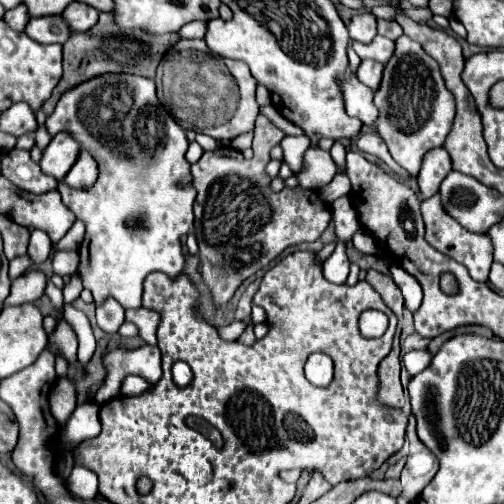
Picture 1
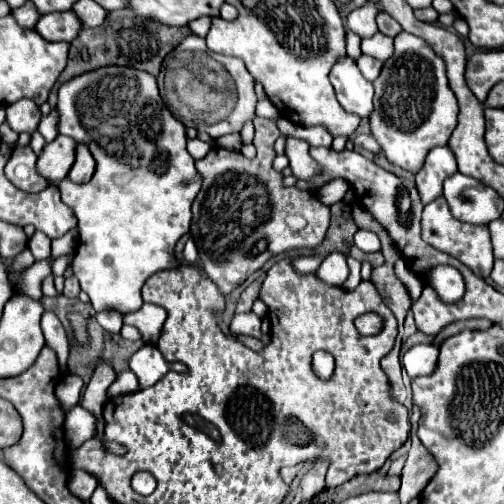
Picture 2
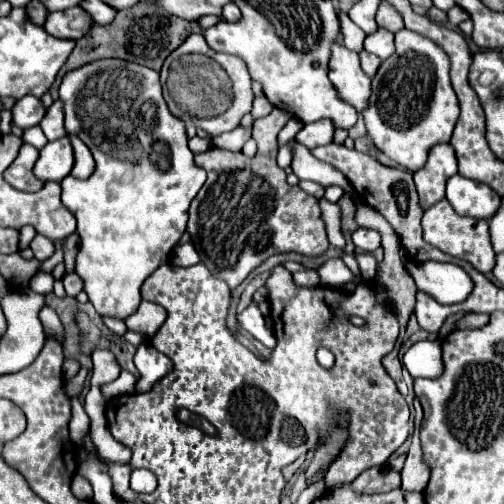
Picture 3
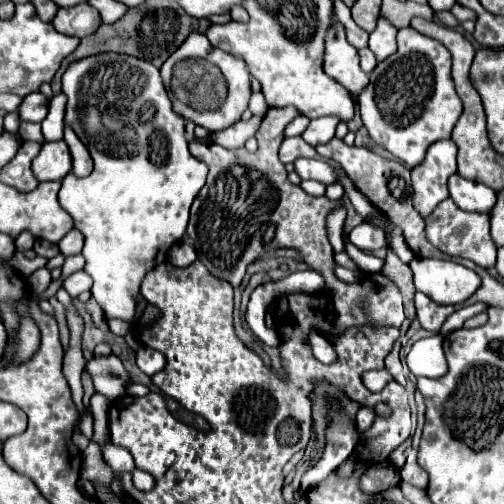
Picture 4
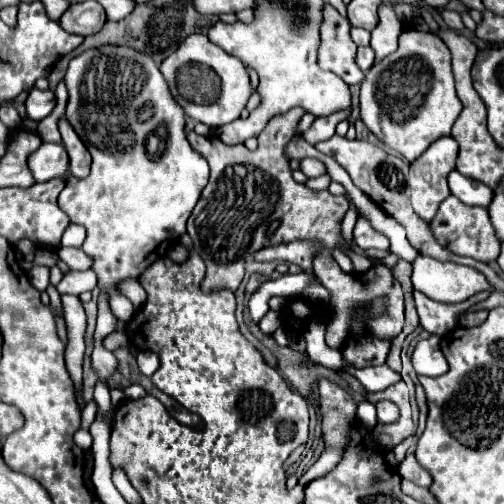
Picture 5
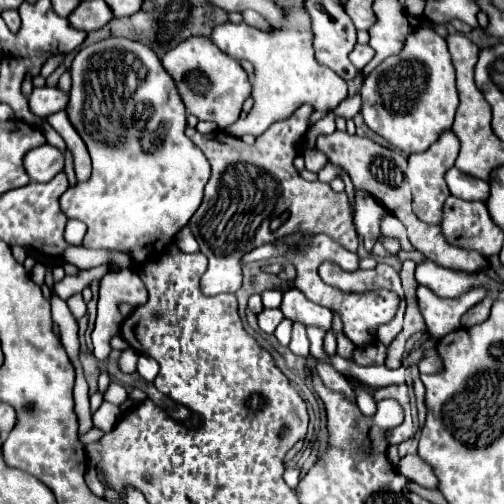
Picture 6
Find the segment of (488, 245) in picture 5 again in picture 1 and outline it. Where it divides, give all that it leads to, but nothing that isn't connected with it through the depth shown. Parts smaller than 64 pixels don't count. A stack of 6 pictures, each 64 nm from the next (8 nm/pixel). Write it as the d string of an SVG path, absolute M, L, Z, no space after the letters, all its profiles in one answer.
M436 194L436 196L430 198L430 200L423 200L420 210L424 224L426 224L426 236L424 236L424 238L428 240L428 244L434 246L438 252L442 252L442 254L458 260L460 264L464 264L474 280L486 282L486 280L488 280L490 266L492 266L492 260L490 260L490 256L492 256L490 236L488 236L488 234L466 232L466 228L462 228L456 220L452 220L452 218L444 212L440 194Z

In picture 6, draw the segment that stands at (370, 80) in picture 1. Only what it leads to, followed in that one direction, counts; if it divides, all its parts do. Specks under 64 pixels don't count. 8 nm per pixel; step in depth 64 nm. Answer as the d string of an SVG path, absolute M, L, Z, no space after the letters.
M356 44L356 48L350 52L350 60L352 60L352 64L358 68L358 70L362 70L370 60L372 60L372 48L370 46L364 46L364 44Z

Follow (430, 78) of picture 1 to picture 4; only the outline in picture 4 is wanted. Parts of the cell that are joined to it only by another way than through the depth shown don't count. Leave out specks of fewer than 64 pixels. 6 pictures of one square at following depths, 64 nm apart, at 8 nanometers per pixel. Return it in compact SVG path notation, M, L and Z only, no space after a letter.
M414 28L398 32L398 52L378 62L370 82L360 92L360 116L374 142L392 152L406 166L418 166L430 144L450 138L460 118L462 100L450 76L450 52L444 44Z

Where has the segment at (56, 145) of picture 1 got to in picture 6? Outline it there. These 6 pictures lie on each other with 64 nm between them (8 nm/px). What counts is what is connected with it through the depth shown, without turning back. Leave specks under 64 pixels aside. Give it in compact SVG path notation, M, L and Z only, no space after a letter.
M50 144L32 148L24 156L24 168L32 182L48 182L64 168L64 154Z

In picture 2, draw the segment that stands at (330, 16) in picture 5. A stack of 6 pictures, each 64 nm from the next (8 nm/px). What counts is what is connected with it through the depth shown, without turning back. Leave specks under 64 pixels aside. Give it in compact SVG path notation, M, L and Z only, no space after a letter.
M348 54L336 58L336 64L332 66L330 72L330 82L336 90L338 102L348 112L354 112L362 118L370 116L374 88L368 80L364 80L354 58L350 58Z

